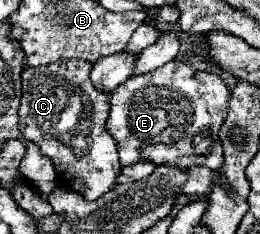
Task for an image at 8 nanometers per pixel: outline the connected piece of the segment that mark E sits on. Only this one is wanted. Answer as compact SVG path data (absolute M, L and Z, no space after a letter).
M174 59L154 71L130 77L112 91L106 129L118 143L122 167L150 159L156 165L176 163L184 169L206 165L218 171L224 165L218 133L228 103L230 91L216 73L196 71L188 63Z

